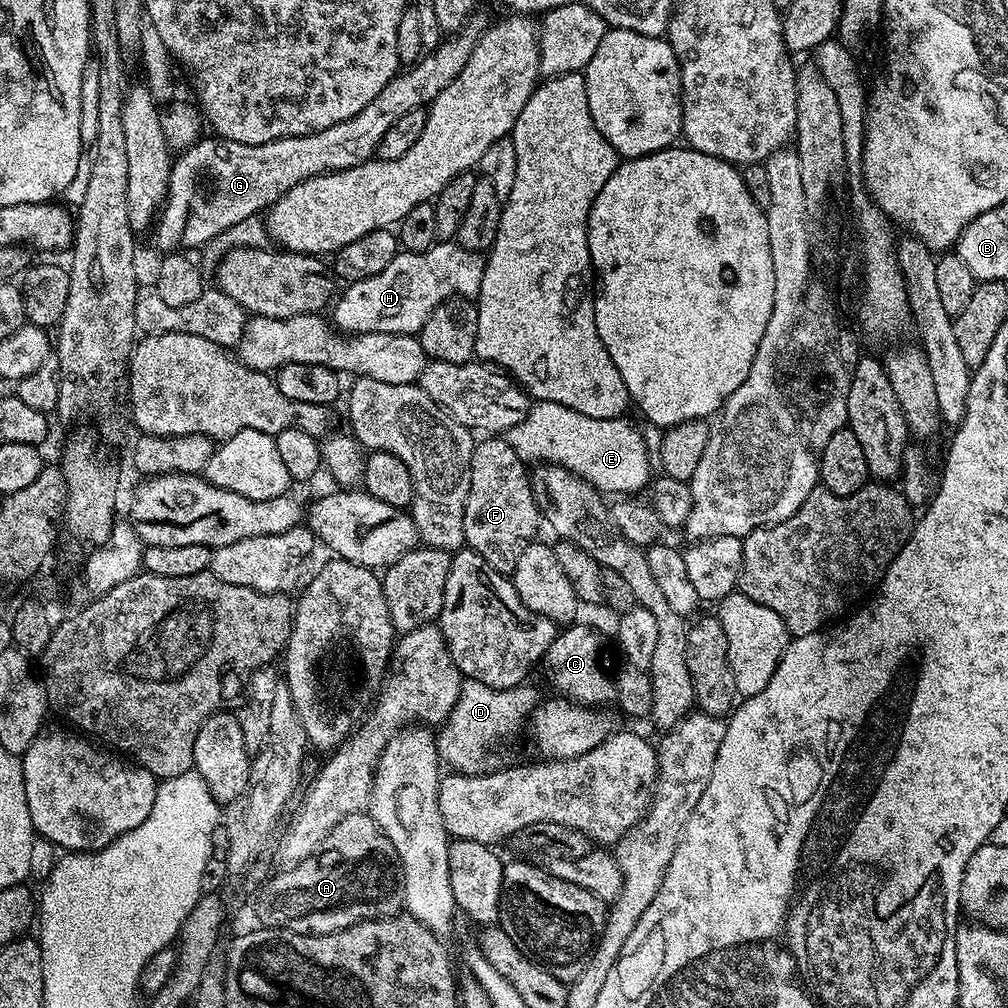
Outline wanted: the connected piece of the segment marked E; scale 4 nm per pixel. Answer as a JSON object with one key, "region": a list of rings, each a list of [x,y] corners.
{"region":[[[539,401],[528,411],[526,418],[506,433],[509,446],[528,464],[556,464],[578,474],[595,486],[602,494],[628,496],[649,485],[650,458],[643,436],[627,421],[625,417],[618,419],[590,418],[576,410],[570,410],[560,403]]]}

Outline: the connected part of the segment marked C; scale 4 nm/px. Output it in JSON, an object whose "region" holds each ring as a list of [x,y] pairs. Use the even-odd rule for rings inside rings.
{"region":[[[572,622],[557,631],[542,664],[548,667],[548,680],[561,697],[584,706],[604,706],[614,692],[613,681],[600,669],[600,636],[588,624]]]}

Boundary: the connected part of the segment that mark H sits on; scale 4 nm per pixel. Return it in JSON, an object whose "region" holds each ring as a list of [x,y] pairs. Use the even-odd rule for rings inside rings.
{"region":[[[437,242],[427,252],[397,251],[386,270],[374,274],[374,278],[353,280],[344,293],[339,293],[330,308],[331,323],[339,331],[357,336],[371,332],[419,334],[428,315],[442,301],[477,296],[484,262],[481,253],[466,250],[459,242]]]}

